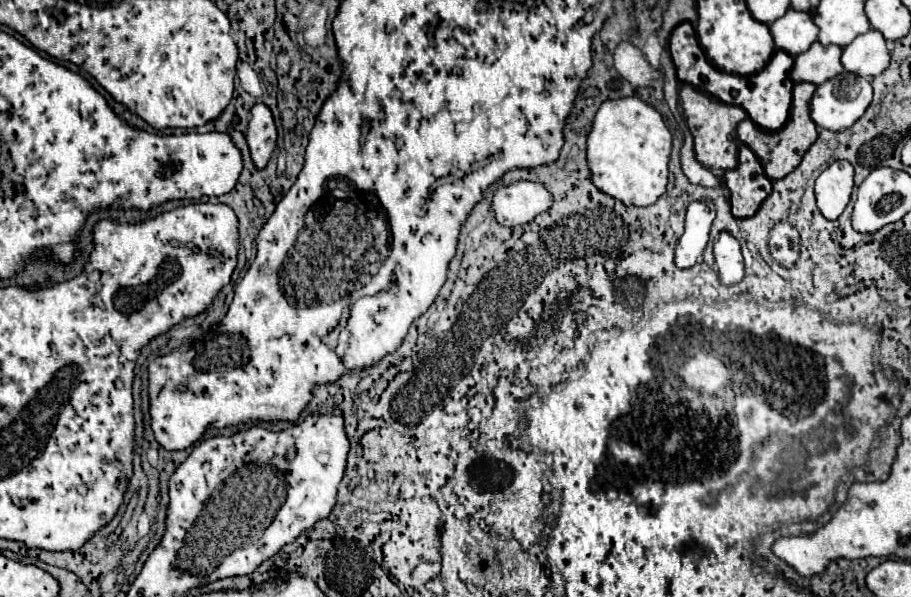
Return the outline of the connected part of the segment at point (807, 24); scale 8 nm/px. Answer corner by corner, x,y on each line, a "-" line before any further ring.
789,8
785,16
775,20
769,28
773,34
775,46
791,56
805,52
817,40
817,34
819,34
819,28
815,28
811,14
795,12
795,8

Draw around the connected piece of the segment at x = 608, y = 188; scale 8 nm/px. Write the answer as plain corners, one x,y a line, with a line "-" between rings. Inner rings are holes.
637,96
607,100
601,104
587,138
587,160
593,182
599,190
627,206
651,206
665,192
671,146
673,134
653,106

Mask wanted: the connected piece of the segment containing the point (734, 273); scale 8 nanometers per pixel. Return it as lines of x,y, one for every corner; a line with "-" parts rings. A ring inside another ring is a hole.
721,232
715,242
715,262
719,268
719,278
725,286
741,282
745,274
741,246
729,232

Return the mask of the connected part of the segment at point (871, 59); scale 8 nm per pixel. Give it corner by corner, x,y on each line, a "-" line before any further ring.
873,28
861,36
857,36
849,46
845,46
841,62
847,72
853,72
857,76
877,76
881,74
891,60
887,40
881,32
875,32

